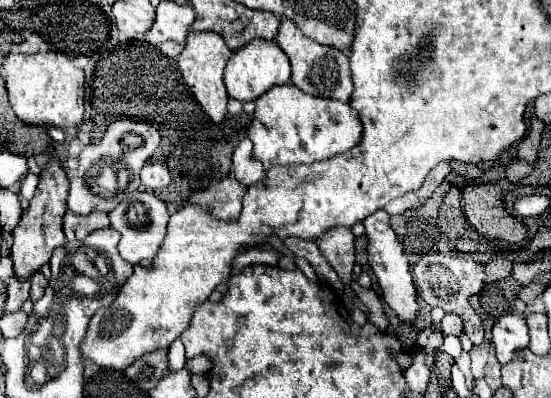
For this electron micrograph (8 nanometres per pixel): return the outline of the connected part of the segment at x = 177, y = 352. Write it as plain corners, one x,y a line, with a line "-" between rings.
176,338
176,342
172,342
170,352
168,352
168,362
170,362
168,370
180,370
184,366
186,358
184,358
184,344
180,342
180,338

